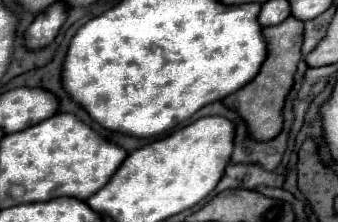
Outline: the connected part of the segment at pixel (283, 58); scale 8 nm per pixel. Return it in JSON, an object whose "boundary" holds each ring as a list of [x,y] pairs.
{"boundary":[[[292,16],[274,28],[264,28],[262,36],[268,44],[268,54],[266,54],[266,60],[264,60],[260,72],[244,88],[240,88],[238,92],[234,92],[222,100],[224,106],[228,106],[230,110],[234,110],[242,116],[242,120],[248,126],[248,136],[252,140],[266,142],[266,140],[272,140],[282,130],[282,106],[284,106],[284,98],[286,98],[288,90],[292,88],[298,60],[302,58],[302,54],[300,54],[302,34],[304,34],[304,22],[300,22]]]}

